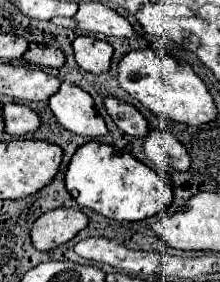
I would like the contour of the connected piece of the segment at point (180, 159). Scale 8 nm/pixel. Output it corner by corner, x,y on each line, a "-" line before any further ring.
150,131
144,139
144,153
154,165
168,165
176,171
188,171
190,157
184,145
168,131

